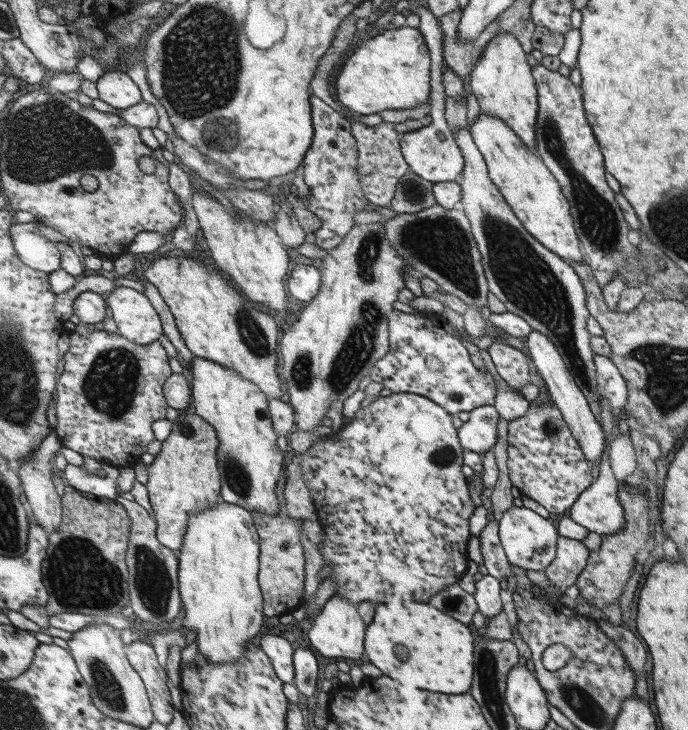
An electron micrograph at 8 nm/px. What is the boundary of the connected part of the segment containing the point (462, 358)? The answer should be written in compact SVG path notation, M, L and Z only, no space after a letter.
M394 310L390 315L390 354L374 363L370 379L392 393L411 393L430 398L449 414L468 412L480 406L495 406L498 383L486 371L480 371L471 361L470 353L460 336L448 334L448 328L436 326L430 318Z

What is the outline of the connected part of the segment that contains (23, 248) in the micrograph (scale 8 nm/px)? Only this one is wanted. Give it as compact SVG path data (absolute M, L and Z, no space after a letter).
M36 222L16 223L13 226L13 237L21 257L36 270L50 273L63 268L59 243L43 235Z

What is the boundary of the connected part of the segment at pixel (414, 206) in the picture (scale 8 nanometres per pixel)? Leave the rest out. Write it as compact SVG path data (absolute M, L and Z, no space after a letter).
M410 172L400 178L389 208L397 214L412 214L437 204L433 182Z

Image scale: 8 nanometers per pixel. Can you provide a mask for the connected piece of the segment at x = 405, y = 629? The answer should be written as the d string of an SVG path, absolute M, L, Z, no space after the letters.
M412 602L410 608L406 608L404 604L396 604L396 608L388 608L388 604L380 604L370 624L370 638L366 638L366 654L368 654L368 660L382 670L382 674L390 678L398 678L398 682L402 684L408 680L416 688L442 692L442 694L464 694L472 686L474 636L470 628L446 616L444 612L432 608L430 604Z

